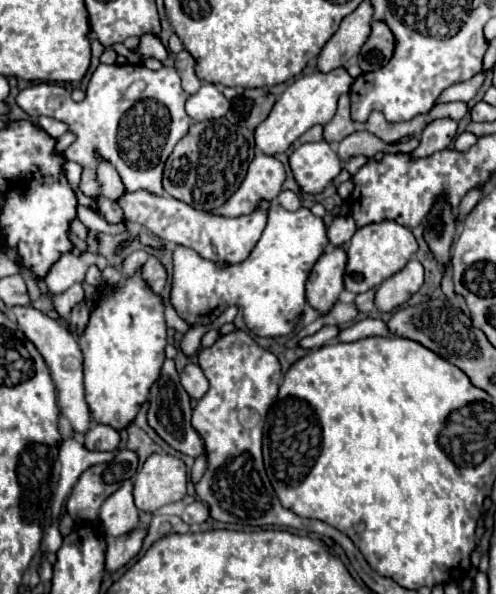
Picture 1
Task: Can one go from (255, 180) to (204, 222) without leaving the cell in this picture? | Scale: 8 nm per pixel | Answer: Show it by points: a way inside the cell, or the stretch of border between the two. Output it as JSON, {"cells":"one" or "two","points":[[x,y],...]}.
{"cells":"two","points":[[213,212],[218,215],[225,215],[226,217],[239,217],[240,215],[252,213],[254,209],[258,208],[261,200],[268,200],[273,204]]}

